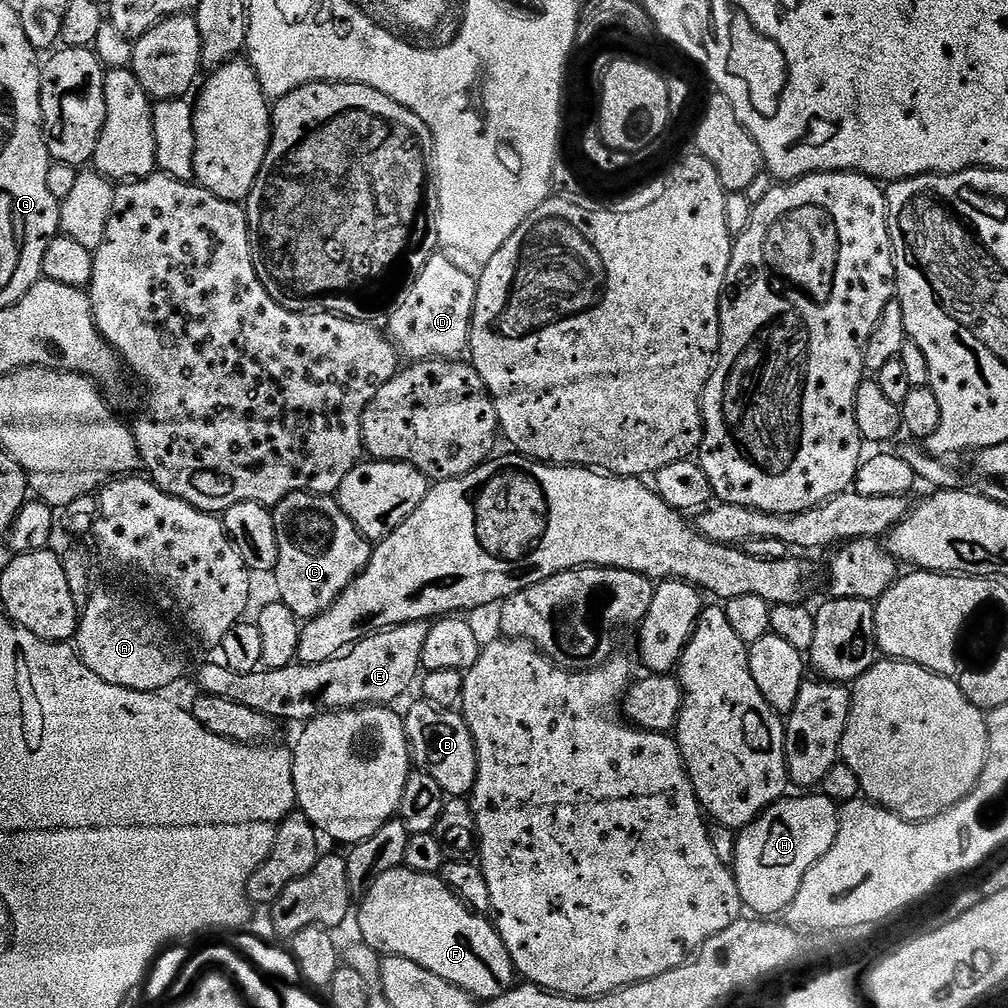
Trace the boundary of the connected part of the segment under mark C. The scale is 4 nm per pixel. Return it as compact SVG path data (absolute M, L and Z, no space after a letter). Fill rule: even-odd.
M295 492L274 506L272 512L278 534L278 562L274 579L280 591L279 599L296 615L297 620L307 622L321 616L346 590L346 586L367 566L373 545L346 518L342 506L332 496L319 496L317 492Z

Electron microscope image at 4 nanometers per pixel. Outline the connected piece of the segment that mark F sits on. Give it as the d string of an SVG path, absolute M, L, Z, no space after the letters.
M403 866L386 870L386 874L382 874L382 878L378 878L378 882L374 882L374 886L370 886L370 890L359 901L358 912L359 908L359 939L363 943L370 945L375 952L418 962L418 966L430 970L430 974L446 978L448 984L466 990L477 1001L496 1000L517 983L516 967L512 965L510 954L496 933L493 921L469 908L439 875L418 874Z

